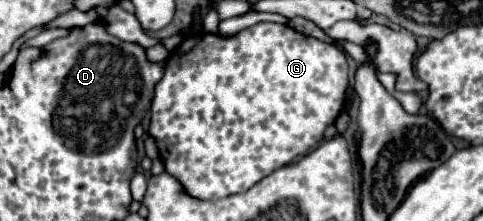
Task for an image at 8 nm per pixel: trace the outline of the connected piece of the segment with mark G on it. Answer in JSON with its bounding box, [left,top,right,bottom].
[150,22,350,200]

